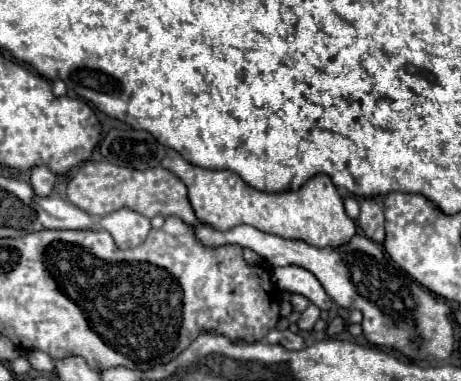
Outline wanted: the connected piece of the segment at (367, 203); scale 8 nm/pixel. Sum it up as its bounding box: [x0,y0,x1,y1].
[358,199,384,243]

